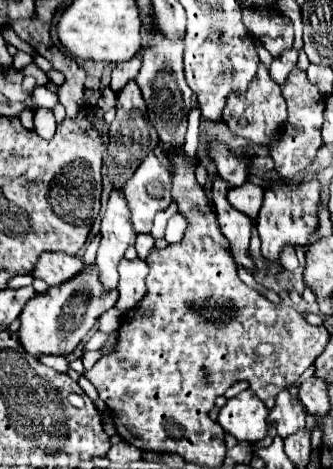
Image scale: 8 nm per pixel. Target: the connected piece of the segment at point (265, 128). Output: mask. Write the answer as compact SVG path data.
M262 62L258 64L258 74L252 78L246 94L226 100L222 120L226 122L226 126L234 136L244 138L246 142L252 142L258 146L268 146L274 134L278 132L278 128L286 122L286 100L282 98L280 86L272 80L268 68Z

